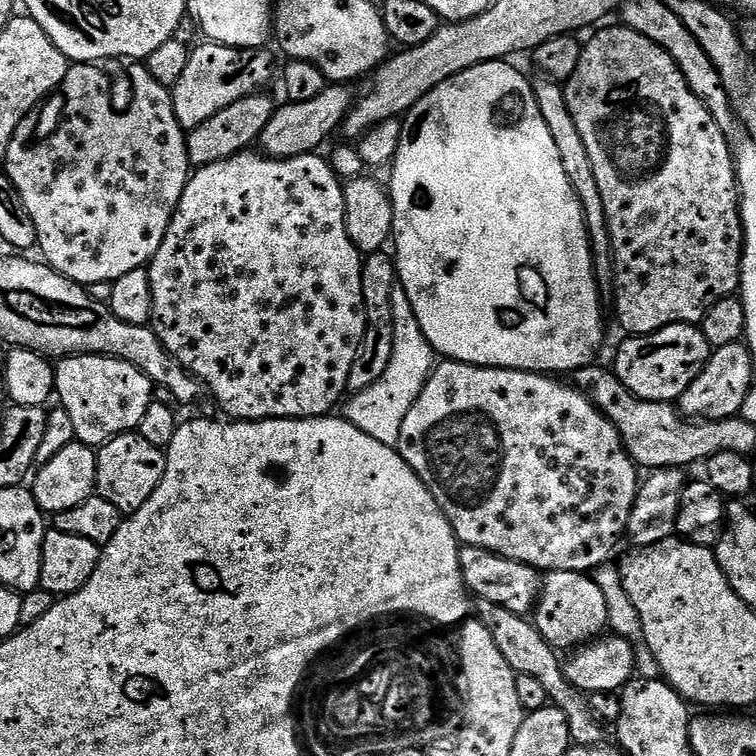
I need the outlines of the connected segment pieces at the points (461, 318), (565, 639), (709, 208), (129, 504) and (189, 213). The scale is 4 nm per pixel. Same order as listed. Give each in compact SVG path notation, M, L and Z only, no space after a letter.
M491 60L485 64L474 66L462 74L452 76L446 82L439 84L430 94L426 94L414 107L404 113L400 125L400 137L398 138L398 148L396 157L392 159L390 171L392 171L392 181L386 184L392 202L392 235L390 237L391 247L396 247L394 251L394 263L396 266L396 278L398 286L404 291L405 298L410 302L414 318L418 320L418 326L426 342L432 347L432 351L437 357L444 360L457 360L463 364L473 364L483 368L509 368L519 372L538 372L541 374L560 374L556 372L575 373L578 368L585 368L597 359L596 351L600 348L600 343L604 340L604 334L600 326L600 302L596 290L597 283L594 273L594 261L592 259L592 243L588 241L588 228L584 225L584 215L581 212L580 200L574 194L570 186L570 180L566 178L566 172L562 170L561 159L558 158L558 150L554 147L554 140L550 138L550 130L546 130L546 122L542 122L542 114L538 114L538 102L532 93L532 86L529 77L524 77L516 68L511 68L511 63L502 60Z
M549 572L543 577L534 609L534 623L551 648L576 650L605 631L603 628L608 624L608 600L592 578L582 572Z
M617 26L617 28L601 27L601 32L593 31L591 33L592 41L585 43L580 50L580 61L574 70L574 74L563 85L564 97L566 98L566 106L568 107L570 118L574 120L574 126L577 127L578 135L582 140L582 146L586 148L586 154L590 160L590 166L594 172L594 182L598 184L598 194L602 198L602 206L604 207L604 217L608 223L608 239L610 241L610 251L612 253L612 263L614 265L614 285L616 284L616 320L625 328L628 336L648 336L652 332L662 330L671 324L691 324L699 325L704 319L706 310L710 306L714 306L714 302L725 300L727 296L733 295L740 287L740 249L742 247L742 233L740 231L740 211L738 209L738 193L736 190L736 172L732 163L732 154L730 151L729 141L724 141L721 125L714 122L714 118L710 114L710 110L706 110L704 103L696 97L690 90L690 86L686 82L686 78L682 78L682 74L678 70L678 66L674 62L674 58L670 58L670 54L666 54L666 50L662 50L654 42L650 42L650 38L646 38L642 34L638 34L632 28Z
M138 434L115 436L107 444L99 445L96 453L96 492L106 498L106 502L118 506L121 514L137 512L162 482L162 474L166 470L164 458L165 453L161 449L150 446L150 442Z
M252 150L240 152L222 162L197 168L189 175L188 185L182 190L182 198L166 230L166 238L162 238L162 246L158 246L151 264L147 265L152 295L150 327L164 349L179 362L180 367L197 376L207 386L219 411L228 415L225 417L236 422L255 422L308 420L312 416L326 416L335 409L332 407L336 403L341 403L345 395L350 366L364 333L361 263L361 253L350 242L344 225L344 189L341 177L336 175L323 155L320 157L320 154L309 154L273 160Z

